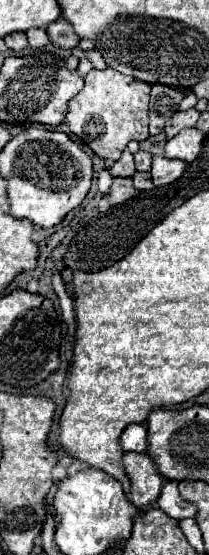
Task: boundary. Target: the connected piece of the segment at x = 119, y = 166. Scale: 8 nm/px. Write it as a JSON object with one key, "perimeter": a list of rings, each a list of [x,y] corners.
{"perimeter":[[[126,148],[126,150],[122,152],[120,160],[116,160],[116,162],[112,164],[110,174],[112,174],[114,178],[116,178],[116,176],[126,178],[126,176],[134,176],[134,172],[136,172],[136,168],[134,168],[134,156],[132,156],[132,152]]]}

